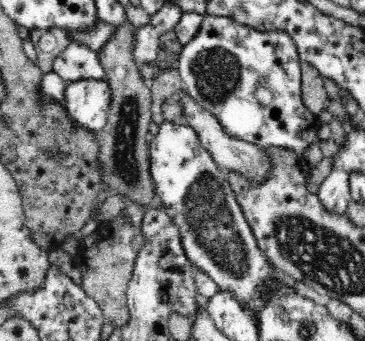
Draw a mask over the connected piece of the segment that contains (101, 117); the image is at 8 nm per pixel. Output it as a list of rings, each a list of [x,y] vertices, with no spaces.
[[[108,78],[77,79],[67,84],[64,107],[72,118],[97,132],[105,127],[112,102]]]

